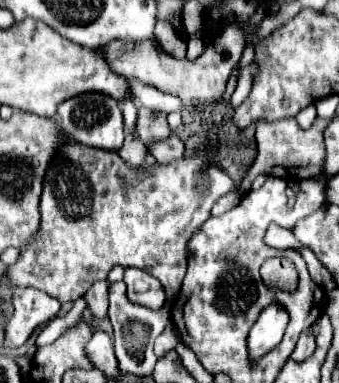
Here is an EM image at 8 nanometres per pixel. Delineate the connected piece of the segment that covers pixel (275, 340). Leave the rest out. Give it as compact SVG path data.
M271 304L261 312L259 320L255 322L247 338L251 364L255 364L259 358L263 358L267 352L271 352L281 342L287 322L289 322L289 316L279 304Z

